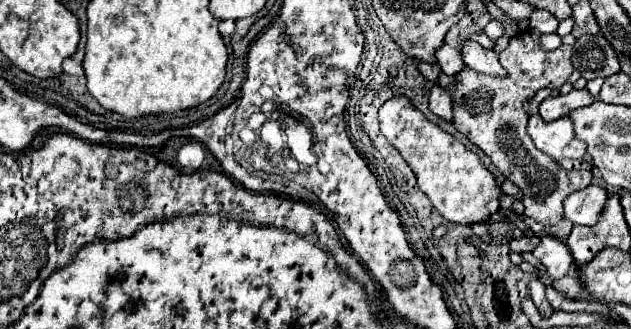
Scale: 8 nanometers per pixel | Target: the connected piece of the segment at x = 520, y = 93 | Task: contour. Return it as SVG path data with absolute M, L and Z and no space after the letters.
M530 29L510 39L508 47L500 53L500 63L506 69L506 77L476 75L472 69L458 73L458 83L450 89L454 99L454 127L476 143L496 165L496 169L516 183L524 193L524 215L540 221L542 225L554 225L562 219L562 201L568 193L584 189L592 181L590 171L564 171L554 159L538 151L526 133L528 113L522 109L524 99L534 97L536 91L548 87L558 89L572 75L570 63L572 47L560 45L554 51L542 51L538 45L540 33Z

